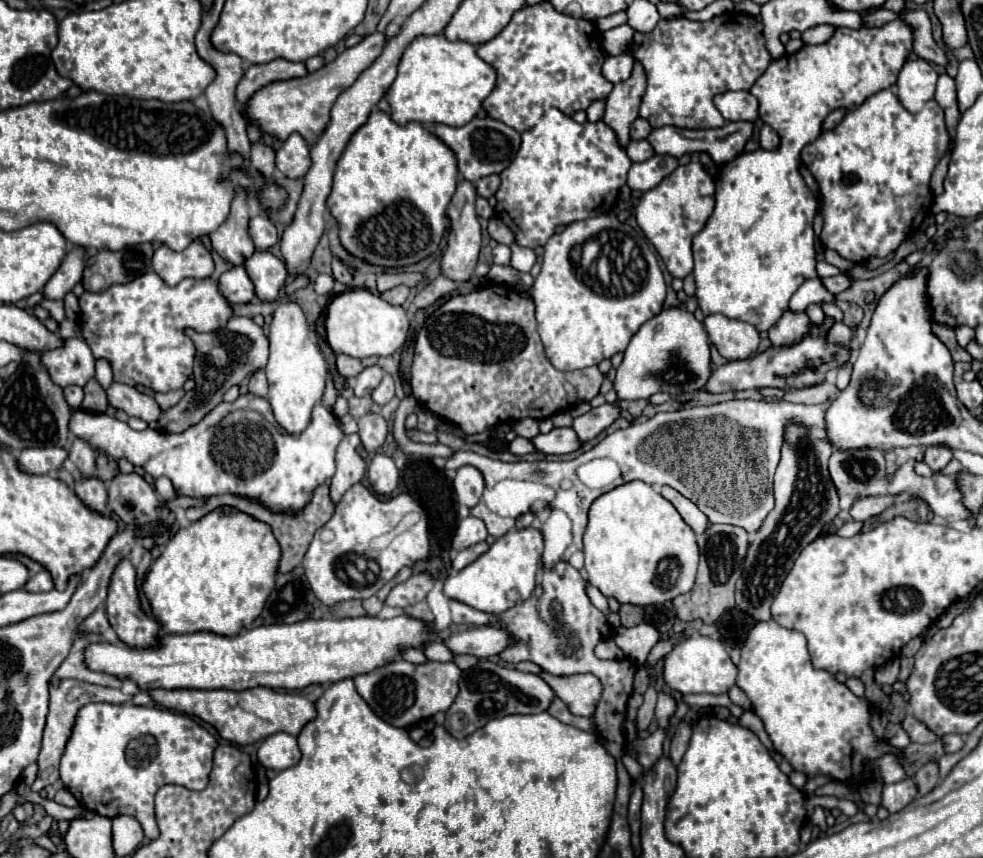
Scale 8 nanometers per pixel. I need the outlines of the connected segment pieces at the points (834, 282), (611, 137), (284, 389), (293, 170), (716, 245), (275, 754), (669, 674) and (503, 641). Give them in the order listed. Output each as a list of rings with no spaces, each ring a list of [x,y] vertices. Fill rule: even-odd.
[[[839,274],[839,276],[831,276],[831,278],[821,278],[823,286],[831,292],[831,294],[839,294],[843,292],[845,288],[849,288],[851,280],[845,276],[845,274]]]
[[[549,108],[533,128],[521,134],[521,140],[523,142],[515,160],[501,172],[501,186],[495,194],[495,214],[515,234],[515,242],[519,246],[545,246],[545,242],[555,234],[555,228],[559,224],[585,220],[593,212],[605,212],[611,208],[611,204],[615,204],[619,190],[625,186],[631,160],[625,150],[617,144],[613,130],[605,122],[599,120],[577,124],[573,118],[565,116],[557,108]]]
[[[281,302],[269,324],[269,342],[271,354],[265,374],[269,380],[267,400],[273,408],[275,420],[289,434],[299,434],[307,428],[311,418],[311,408],[321,402],[323,388],[327,382],[327,362],[309,332],[305,314],[297,302]]]
[[[291,134],[277,150],[275,164],[287,178],[303,178],[311,166],[307,142],[299,134]]]
[[[897,18],[893,22],[887,22],[885,26],[881,28],[867,28],[867,26],[861,26],[857,30],[849,30],[849,28],[837,28],[835,34],[823,42],[823,44],[815,44],[815,46],[803,46],[799,52],[795,54],[787,54],[785,60],[783,56],[777,58],[777,60],[771,60],[769,68],[757,78],[757,82],[751,86],[751,94],[759,100],[759,116],[765,124],[773,126],[779,136],[781,136],[781,144],[779,144],[779,150],[757,150],[757,152],[743,152],[739,154],[733,162],[727,162],[723,164],[719,170],[717,170],[717,176],[715,176],[715,208],[713,208],[713,214],[709,216],[707,224],[703,226],[701,232],[695,234],[693,238],[693,260],[695,260],[695,268],[693,268],[693,276],[695,276],[695,282],[697,282],[697,300],[699,300],[699,308],[703,310],[703,314],[723,314],[727,318],[733,318],[733,320],[747,320],[749,324],[753,324],[757,330],[767,330],[771,328],[779,318],[781,314],[787,310],[789,306],[789,298],[791,294],[809,278],[815,278],[817,272],[815,272],[815,232],[813,232],[813,218],[815,218],[815,210],[817,210],[817,202],[815,202],[815,196],[811,194],[811,190],[807,188],[805,180],[801,178],[799,174],[799,154],[801,150],[813,142],[817,136],[819,136],[819,130],[821,130],[821,124],[825,120],[825,116],[837,108],[845,108],[845,110],[855,110],[857,106],[861,106],[861,102],[865,102],[865,98],[885,90],[885,88],[891,88],[895,82],[897,82],[897,76],[901,72],[901,66],[905,64],[907,56],[913,52],[913,28]]]
[[[277,732],[263,740],[263,744],[257,750],[257,760],[261,766],[271,770],[285,770],[289,766],[295,766],[301,758],[301,752],[297,748],[297,740],[291,734]]]
[[[691,636],[685,642],[679,642],[665,658],[663,680],[669,688],[681,694],[725,694],[737,678],[737,668],[733,666],[727,650],[719,640],[709,640],[705,636]]]
[[[481,626],[459,634],[451,634],[443,642],[453,654],[471,654],[477,658],[499,656],[501,650],[505,650],[505,646],[513,646],[509,630],[501,630],[495,626]]]

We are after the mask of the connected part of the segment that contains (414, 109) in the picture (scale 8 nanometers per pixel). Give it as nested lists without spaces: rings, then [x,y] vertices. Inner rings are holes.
[[[443,34],[415,38],[401,56],[397,78],[385,92],[391,118],[397,124],[447,124],[463,126],[481,108],[481,102],[495,88],[495,70],[485,64],[469,42],[451,42]]]

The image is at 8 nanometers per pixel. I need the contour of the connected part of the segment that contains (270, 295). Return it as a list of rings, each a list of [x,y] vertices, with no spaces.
[[[255,250],[253,256],[245,260],[245,270],[255,286],[255,296],[259,300],[277,300],[277,294],[287,280],[287,270],[281,258],[273,256],[267,250]]]

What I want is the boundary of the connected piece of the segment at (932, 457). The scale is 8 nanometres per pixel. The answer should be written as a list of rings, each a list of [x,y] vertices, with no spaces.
[[[927,446],[925,448],[925,462],[931,466],[933,472],[943,470],[951,458],[953,458],[953,450],[949,450],[947,446]]]

